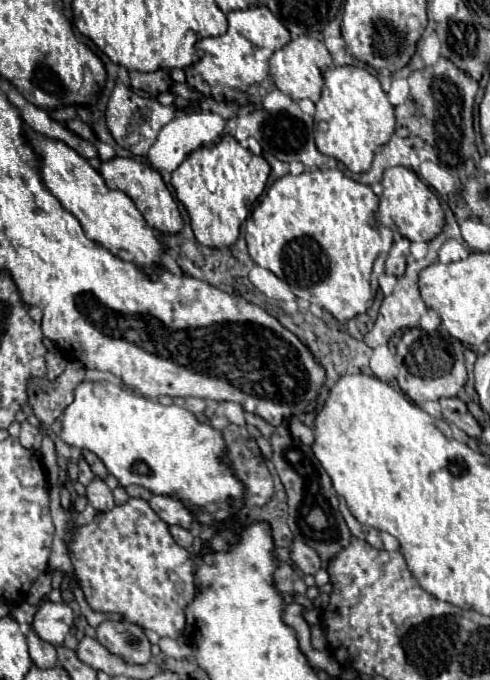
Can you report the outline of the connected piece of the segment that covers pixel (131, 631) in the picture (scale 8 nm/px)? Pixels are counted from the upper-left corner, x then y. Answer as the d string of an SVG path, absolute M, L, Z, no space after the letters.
M104 620L98 626L98 640L108 652L114 652L114 656L120 656L126 664L148 664L152 658L150 640L138 624Z

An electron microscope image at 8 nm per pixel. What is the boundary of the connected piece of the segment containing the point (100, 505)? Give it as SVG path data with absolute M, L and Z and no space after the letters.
M94 478L90 482L90 486L86 488L86 498L98 512L108 512L110 508L114 508L114 496L110 488L104 484L104 480L100 478Z

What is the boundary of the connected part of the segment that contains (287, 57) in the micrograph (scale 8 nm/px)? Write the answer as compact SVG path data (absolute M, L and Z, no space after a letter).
M298 36L292 42L288 42L284 48L276 50L270 58L270 76L276 84L278 90L282 90L286 96L292 100L302 100L310 98L312 102L318 102L322 94L322 84L324 84L324 70L332 64L332 58L318 38L312 36Z

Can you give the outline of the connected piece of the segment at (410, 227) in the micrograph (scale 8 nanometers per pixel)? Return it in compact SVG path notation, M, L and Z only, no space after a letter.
M404 166L386 168L382 176L382 188L384 192L380 196L380 210L378 210L380 224L392 228L392 222L394 222L398 232L412 242L418 242L418 240L430 242L434 236L442 232L444 212L440 208L440 202L432 194L432 190L418 178L414 170L404 168Z

